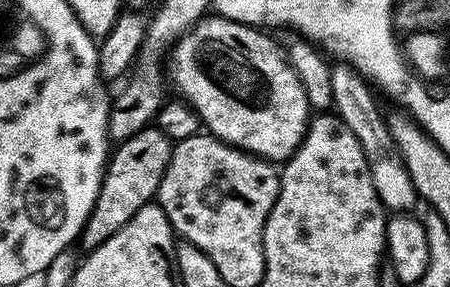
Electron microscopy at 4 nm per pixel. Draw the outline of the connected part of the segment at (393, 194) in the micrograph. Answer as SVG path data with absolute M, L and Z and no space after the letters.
M347 64L332 66L332 91L334 92L332 104L335 113L339 114L340 121L346 124L346 128L350 128L354 136L358 136L358 142L366 152L374 188L378 192L381 204L388 212L408 212L413 209L411 206L418 202L418 195L410 180L410 172L392 139L385 111L380 111L371 89L373 90L373 87L356 67Z

